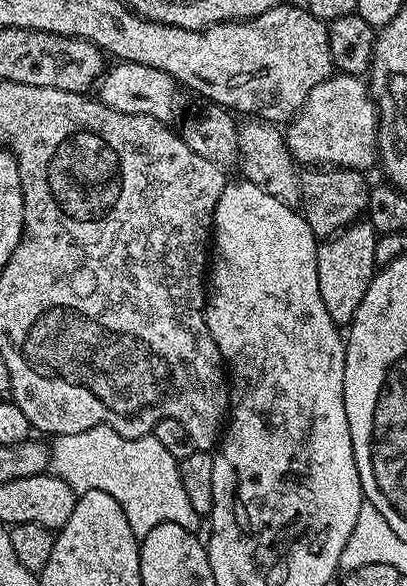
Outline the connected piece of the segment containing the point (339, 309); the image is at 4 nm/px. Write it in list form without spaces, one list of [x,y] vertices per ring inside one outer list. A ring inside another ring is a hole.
[[[359,220],[346,226],[333,238],[325,239],[318,247],[316,260],[316,280],[320,280],[320,300],[324,300],[324,308],[328,308],[328,316],[340,328],[349,327],[356,316],[356,308],[360,308],[360,300],[364,300],[364,292],[368,292],[368,284],[376,273],[376,240],[372,224],[368,220]]]

